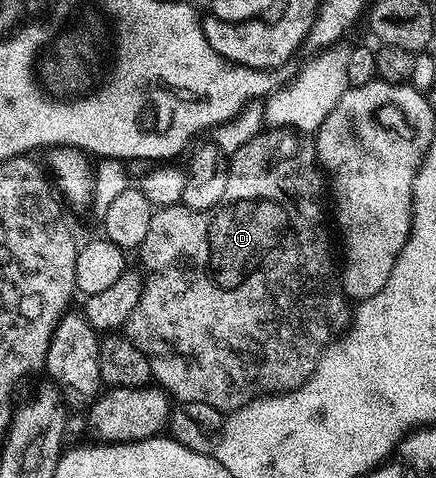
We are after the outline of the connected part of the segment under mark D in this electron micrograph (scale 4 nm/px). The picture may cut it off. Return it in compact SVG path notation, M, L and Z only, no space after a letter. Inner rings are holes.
M270 127L252 137L246 144L236 149L228 159L228 186L224 188L224 197L212 209L197 211L181 205L155 210L152 225L148 225L148 237L144 237L142 246L136 255L142 258L141 270L145 272L140 299L128 317L124 328L127 339L144 353L150 362L153 382L161 387L171 400L178 403L203 403L212 405L212 409L229 413L248 405L261 394L270 393L274 387L291 387L306 375L317 359L318 347L325 343L332 321L339 316L340 297L336 255L330 252L330 231L326 228L328 207L322 204L324 191L324 172L318 166L318 154L313 138L309 134L299 133L288 127Z

